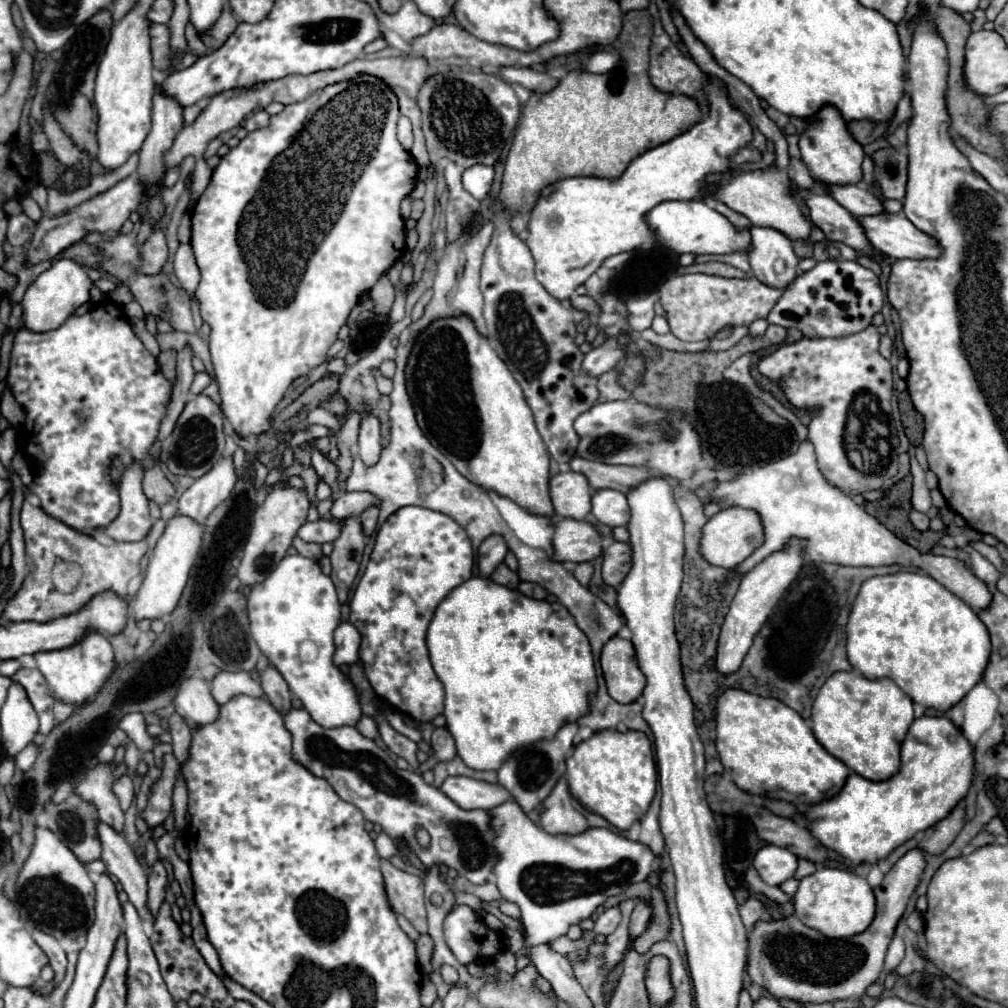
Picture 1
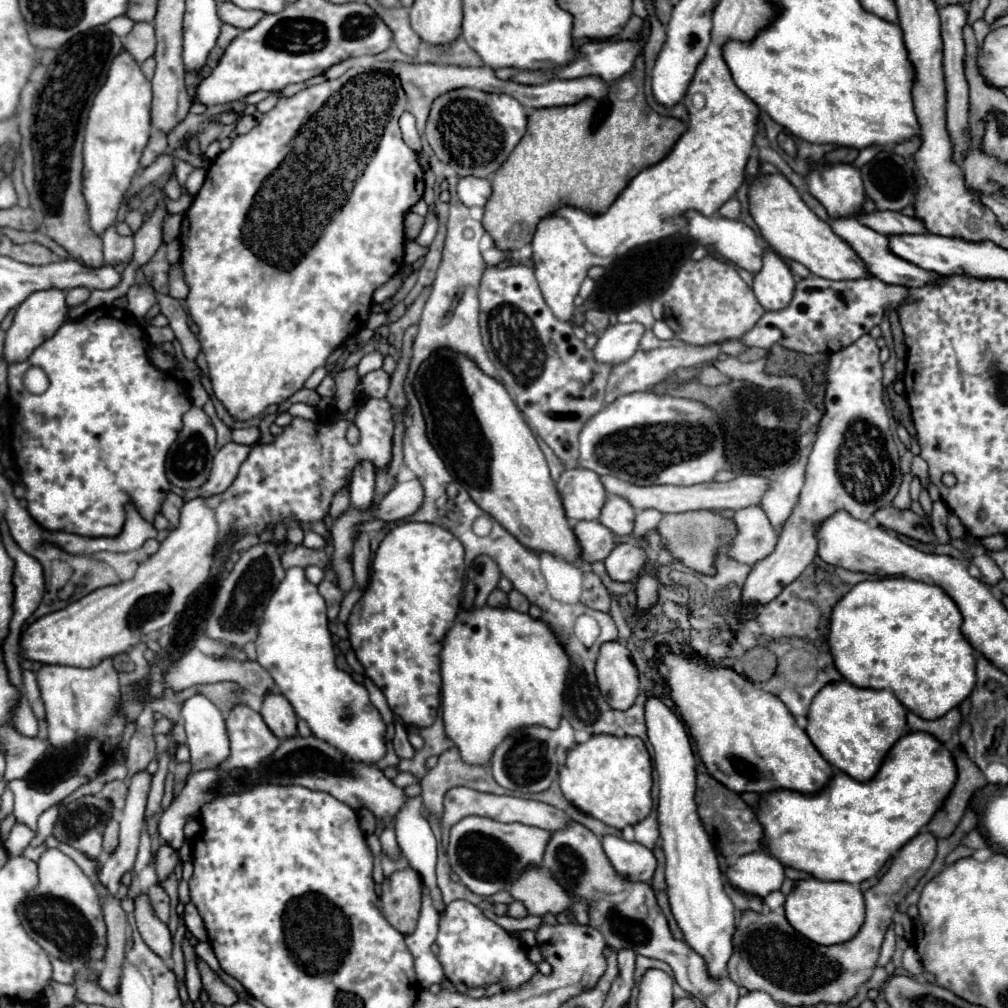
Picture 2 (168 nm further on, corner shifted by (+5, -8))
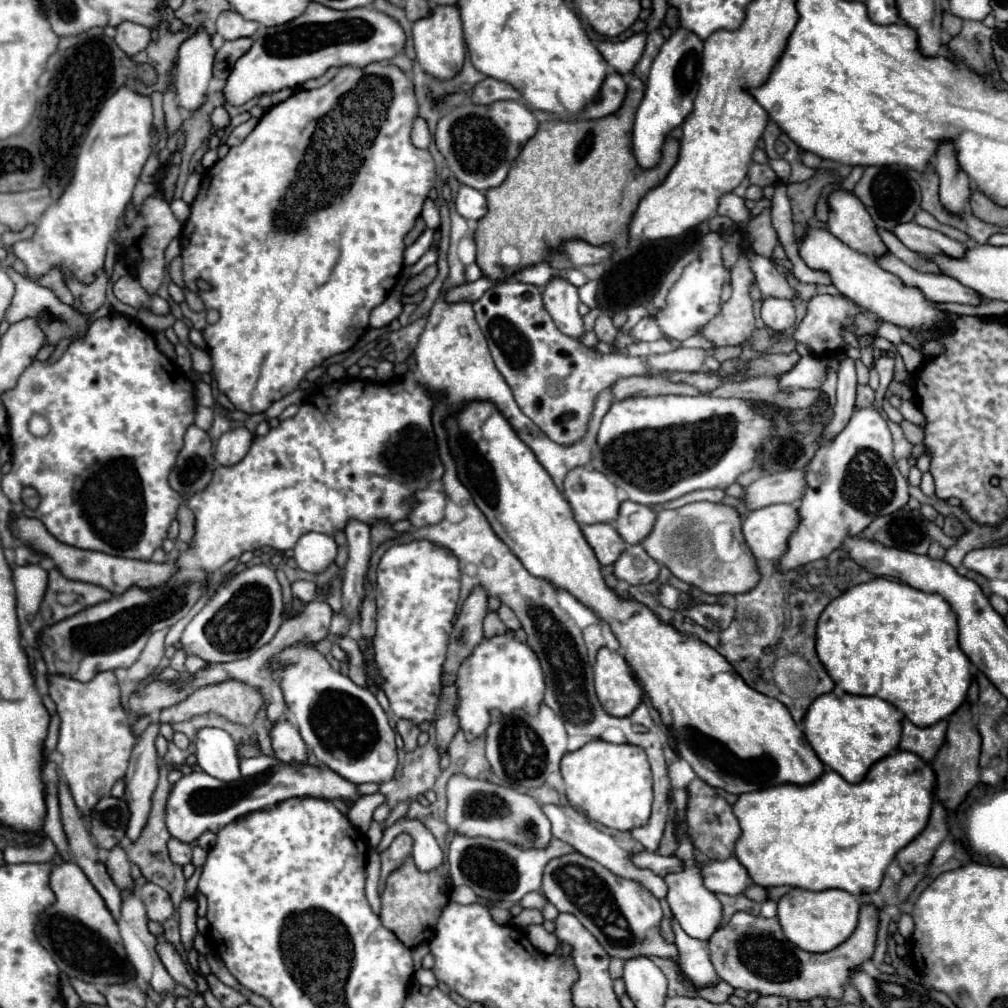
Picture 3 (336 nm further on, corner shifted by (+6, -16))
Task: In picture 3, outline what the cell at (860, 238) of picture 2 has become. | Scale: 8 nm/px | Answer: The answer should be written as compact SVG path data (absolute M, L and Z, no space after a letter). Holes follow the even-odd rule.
M885 254L877 258L877 262L887 272L897 274L907 286L915 286L923 290L925 296L935 302L957 302L957 304L969 304L969 306L979 306L983 302L983 298L975 290L963 286L959 280L943 274L941 276L921 274L911 266L907 266L905 262L901 262L899 258L895 258L893 254Z

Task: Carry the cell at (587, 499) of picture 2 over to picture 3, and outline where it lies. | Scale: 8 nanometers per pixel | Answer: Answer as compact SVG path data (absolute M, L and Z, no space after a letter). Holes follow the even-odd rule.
M591 466L573 468L565 478L563 494L579 524L613 522L619 516L621 500L617 498L617 486Z

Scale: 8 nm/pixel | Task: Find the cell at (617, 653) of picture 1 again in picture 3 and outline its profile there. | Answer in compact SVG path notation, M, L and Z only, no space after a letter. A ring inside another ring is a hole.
M601 648L594 665L594 687L603 710L611 716L629 716L641 704L641 686L619 652Z

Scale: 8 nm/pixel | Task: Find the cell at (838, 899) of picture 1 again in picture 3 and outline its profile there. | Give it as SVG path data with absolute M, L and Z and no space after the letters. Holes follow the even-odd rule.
M791 888L777 904L777 918L783 934L791 944L807 952L829 952L851 936L857 926L859 902L845 890L809 892L803 888Z

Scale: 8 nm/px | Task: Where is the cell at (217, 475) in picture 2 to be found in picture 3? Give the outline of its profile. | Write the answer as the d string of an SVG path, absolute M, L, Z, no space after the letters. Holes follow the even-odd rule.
M231 428L229 432L221 434L217 446L215 446L215 460L221 466L233 466L237 464L247 452L253 442L253 434L247 428Z

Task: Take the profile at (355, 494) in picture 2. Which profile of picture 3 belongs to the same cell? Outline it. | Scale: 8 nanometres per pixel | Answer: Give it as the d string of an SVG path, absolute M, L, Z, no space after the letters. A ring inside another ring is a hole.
M351 520L345 528L349 542L349 562L343 572L343 614L351 622L359 622L359 604L365 596L365 580L373 546L369 540L369 526Z

